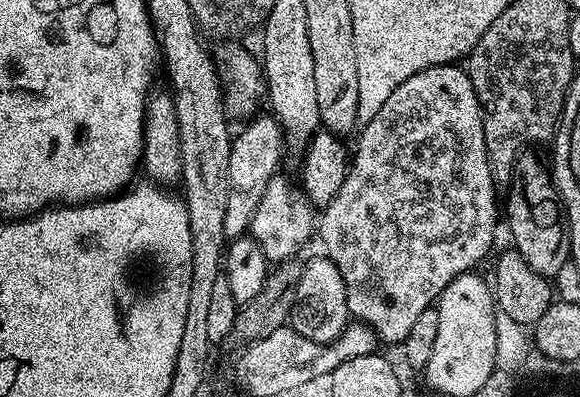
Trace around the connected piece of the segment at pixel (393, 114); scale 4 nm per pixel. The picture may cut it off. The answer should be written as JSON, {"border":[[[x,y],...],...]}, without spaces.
{"border":[[[458,64],[434,65],[401,83],[385,104],[381,111],[373,115],[373,119],[363,126],[363,134],[359,142],[353,145],[353,160],[351,169],[345,175],[345,183],[341,183],[341,191],[333,195],[328,205],[322,206],[321,216],[317,221],[317,237],[323,240],[322,252],[341,271],[341,279],[345,279],[345,295],[347,296],[347,312],[356,322],[363,322],[377,336],[383,345],[398,346],[409,335],[413,323],[421,311],[432,308],[443,296],[445,287],[454,277],[472,272],[475,264],[486,255],[495,241],[495,228],[501,225],[501,201],[495,198],[497,186],[495,176],[489,163],[489,155],[485,151],[485,127],[483,126],[483,112],[477,99],[477,91],[473,91],[473,83],[469,79],[466,68]]]}

